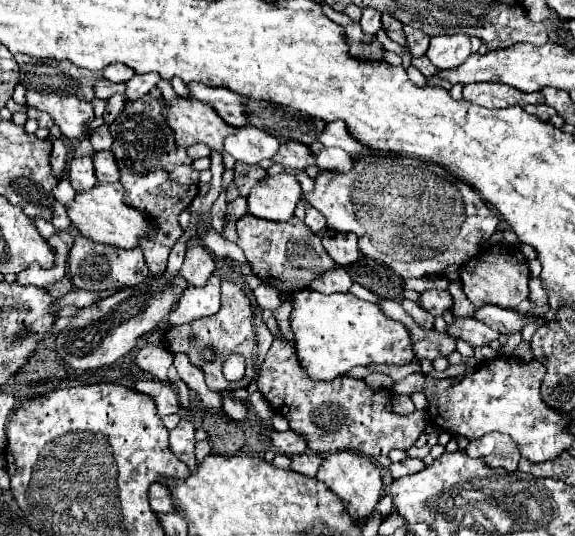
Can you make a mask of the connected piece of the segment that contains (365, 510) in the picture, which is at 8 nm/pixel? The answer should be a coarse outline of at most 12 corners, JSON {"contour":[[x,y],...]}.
{"contour":[[347,450],[327,454],[317,480],[365,520],[383,496],[379,468]]}

